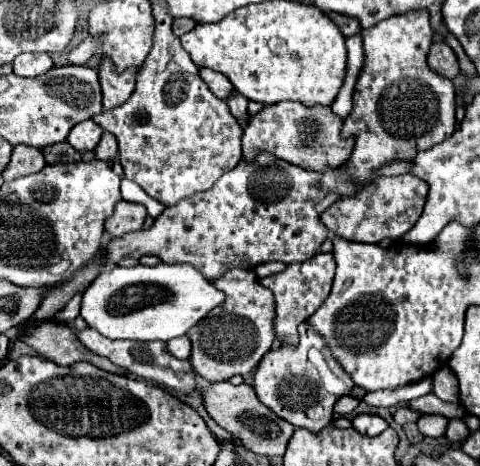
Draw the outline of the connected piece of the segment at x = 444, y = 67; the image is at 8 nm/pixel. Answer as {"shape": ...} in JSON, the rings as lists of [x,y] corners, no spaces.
{"shape":[[[433,43],[427,63],[431,69],[435,69],[439,75],[443,75],[447,79],[455,79],[457,75],[461,75],[457,55],[453,53],[453,49],[447,43]]]}

